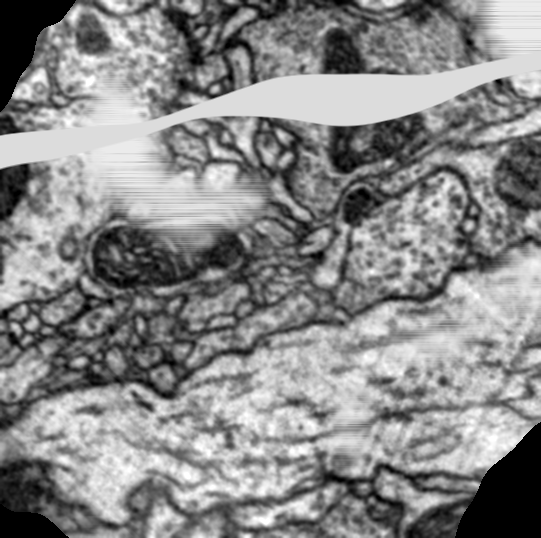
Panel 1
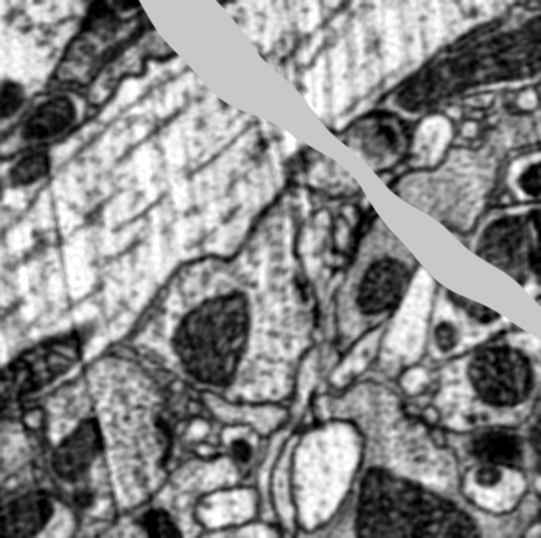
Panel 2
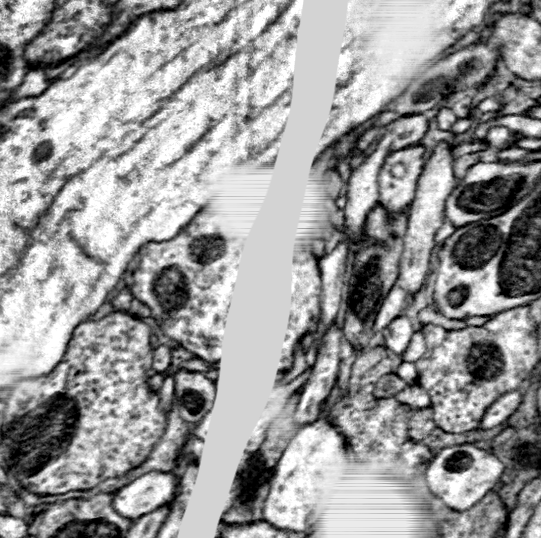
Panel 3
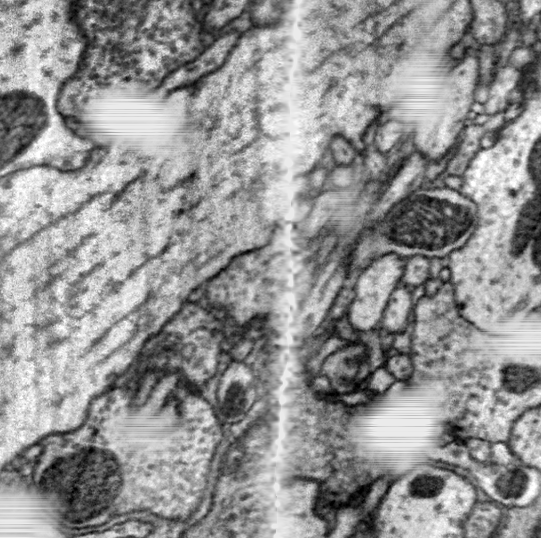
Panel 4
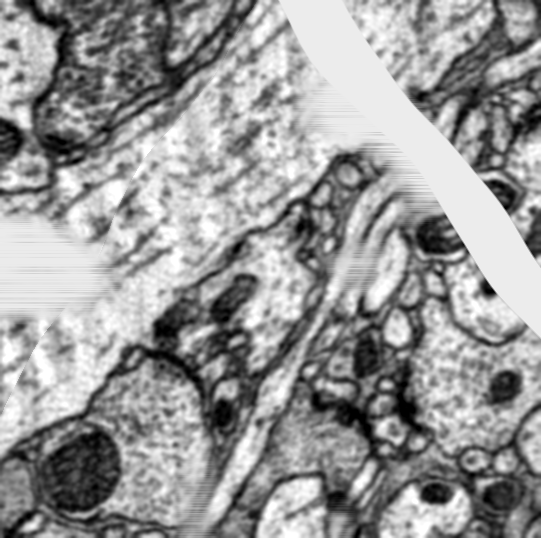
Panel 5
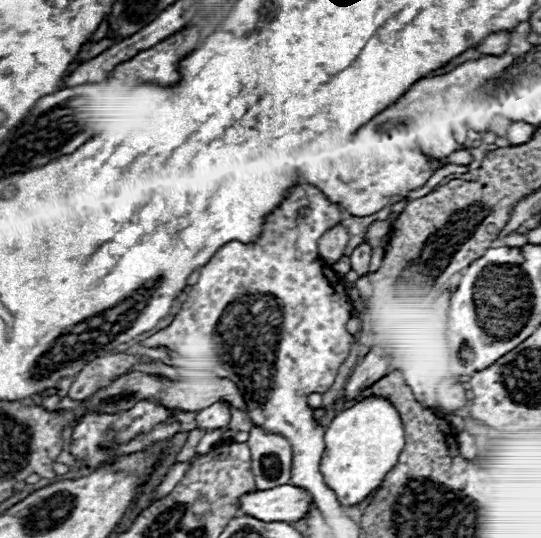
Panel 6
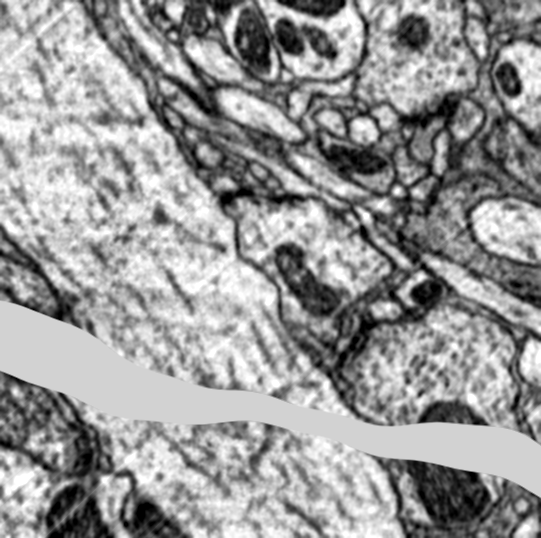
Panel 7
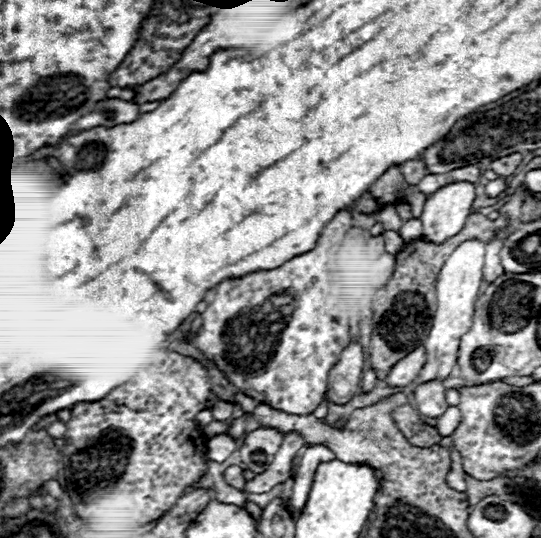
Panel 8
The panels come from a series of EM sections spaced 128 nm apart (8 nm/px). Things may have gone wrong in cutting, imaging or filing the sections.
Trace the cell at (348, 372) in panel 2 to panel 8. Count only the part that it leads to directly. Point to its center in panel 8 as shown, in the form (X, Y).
(405, 373)

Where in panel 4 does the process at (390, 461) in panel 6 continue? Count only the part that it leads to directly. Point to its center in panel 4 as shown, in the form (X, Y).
(290, 537)

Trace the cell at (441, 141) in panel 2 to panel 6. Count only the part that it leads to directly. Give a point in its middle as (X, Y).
(436, 140)

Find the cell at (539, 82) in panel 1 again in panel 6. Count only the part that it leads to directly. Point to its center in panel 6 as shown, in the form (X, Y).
(286, 503)

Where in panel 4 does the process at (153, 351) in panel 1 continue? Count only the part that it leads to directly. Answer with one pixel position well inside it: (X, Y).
(343, 178)

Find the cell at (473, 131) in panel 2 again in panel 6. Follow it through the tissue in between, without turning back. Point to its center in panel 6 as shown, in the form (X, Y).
(362, 173)

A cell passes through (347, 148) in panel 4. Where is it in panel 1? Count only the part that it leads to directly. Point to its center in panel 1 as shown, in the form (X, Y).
(161, 376)

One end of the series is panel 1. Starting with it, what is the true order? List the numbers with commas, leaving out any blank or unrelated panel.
1, 4, 5, 7, 3, 8, 2, 6

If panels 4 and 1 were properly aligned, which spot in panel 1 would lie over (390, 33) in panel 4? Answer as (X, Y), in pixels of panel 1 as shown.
(65, 433)

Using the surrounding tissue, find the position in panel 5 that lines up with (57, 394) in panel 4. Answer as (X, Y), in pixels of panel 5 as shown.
(57, 380)

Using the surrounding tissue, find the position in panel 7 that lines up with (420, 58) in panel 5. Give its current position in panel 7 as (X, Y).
(107, 100)

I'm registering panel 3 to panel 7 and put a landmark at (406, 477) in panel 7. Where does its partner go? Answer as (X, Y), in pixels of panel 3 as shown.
(45, 395)

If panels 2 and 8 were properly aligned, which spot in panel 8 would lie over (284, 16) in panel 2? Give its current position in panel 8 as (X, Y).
(312, 65)

